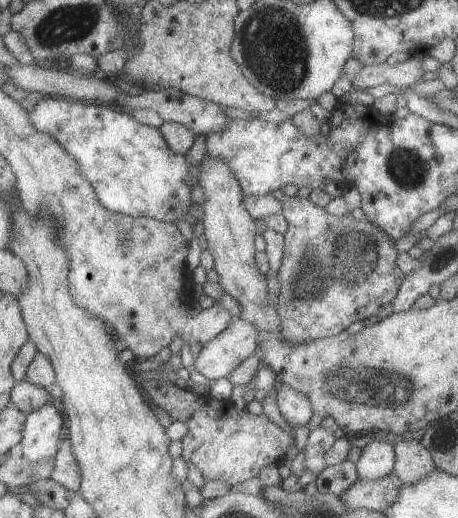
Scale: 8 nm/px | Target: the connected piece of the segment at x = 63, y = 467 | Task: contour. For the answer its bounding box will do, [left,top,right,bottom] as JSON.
[52,437,84,493]

